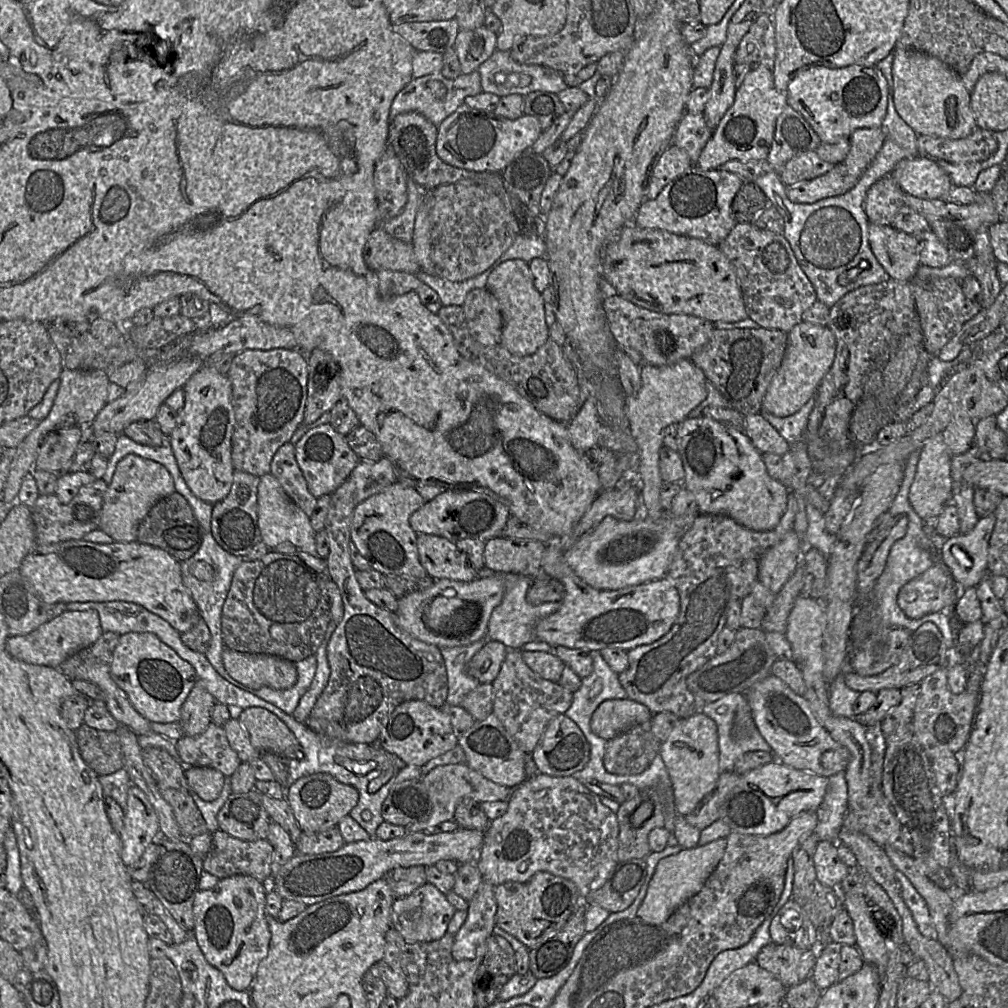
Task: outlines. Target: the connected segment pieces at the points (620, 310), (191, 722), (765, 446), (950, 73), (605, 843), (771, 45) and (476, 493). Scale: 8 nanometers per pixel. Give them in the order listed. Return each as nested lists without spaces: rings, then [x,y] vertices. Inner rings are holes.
[[[619,295],[604,298],[610,330],[621,348],[638,366],[666,366],[692,355],[703,347],[716,329],[713,322],[687,314],[664,314],[635,305]]]
[[[197,680],[181,706],[180,723],[184,735],[198,735],[211,724],[211,712],[215,703],[214,697]]]
[[[761,414],[745,416],[745,434],[761,453],[769,452],[782,456],[792,448]]]
[[[896,47],[892,64],[892,100],[899,116],[918,134],[949,139],[969,136],[976,128],[970,92],[962,78],[937,57]]]
[[[540,773],[534,777],[527,778],[523,783],[515,787],[507,802],[507,812],[503,816],[490,821],[490,825],[485,832],[484,842],[473,859],[482,875],[483,881],[497,886],[507,881],[526,881],[536,872],[544,871],[573,882],[581,899],[591,891],[600,888],[607,881],[618,862],[619,824],[616,813],[600,801],[599,795],[589,790],[580,780],[573,776],[553,777]]]
[[[762,13],[743,36],[734,54],[735,63],[746,64],[751,70],[772,68],[776,56],[775,27],[771,13]]]
[[[451,488],[436,496],[415,511],[410,525],[417,534],[431,534],[444,537],[452,542],[473,538],[484,542],[501,537],[511,517],[505,502],[489,491],[470,488]]]

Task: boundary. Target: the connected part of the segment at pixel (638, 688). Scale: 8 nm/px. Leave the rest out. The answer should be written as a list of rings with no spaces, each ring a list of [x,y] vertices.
[[[789,491],[786,511],[778,525],[769,531],[751,530],[723,515],[700,514],[695,519],[692,526],[681,538],[665,577],[678,591],[680,598],[679,615],[670,631],[659,640],[627,651],[629,666],[618,675],[629,699],[647,706],[653,714],[670,712],[679,718],[688,718],[697,713],[702,713],[706,702],[689,691],[687,679],[693,672],[718,654],[718,637],[726,627],[731,604],[751,594],[757,580],[762,555],[780,542],[787,532],[792,530],[796,512],[796,500]]]

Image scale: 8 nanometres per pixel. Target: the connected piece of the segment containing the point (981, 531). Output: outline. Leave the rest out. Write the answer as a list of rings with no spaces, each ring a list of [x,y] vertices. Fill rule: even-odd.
[[[992,514],[981,517],[968,533],[946,539],[939,551],[939,560],[958,587],[975,588],[988,576],[988,547],[994,526]]]

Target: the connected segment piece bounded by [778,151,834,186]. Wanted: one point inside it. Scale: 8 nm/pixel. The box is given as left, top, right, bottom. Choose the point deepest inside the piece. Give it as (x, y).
(808, 165)

